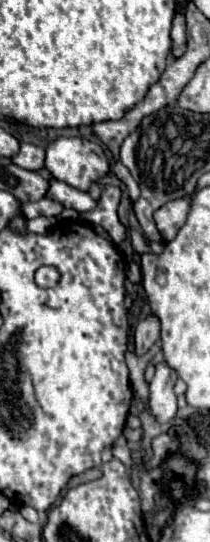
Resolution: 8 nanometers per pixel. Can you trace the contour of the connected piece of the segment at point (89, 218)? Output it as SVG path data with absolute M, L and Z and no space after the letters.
M103 186L97 208L87 212L87 214L81 214L83 222L103 226L115 244L121 244L127 236L125 226L121 224L121 220L117 216L119 200L121 200L121 190L117 186Z

